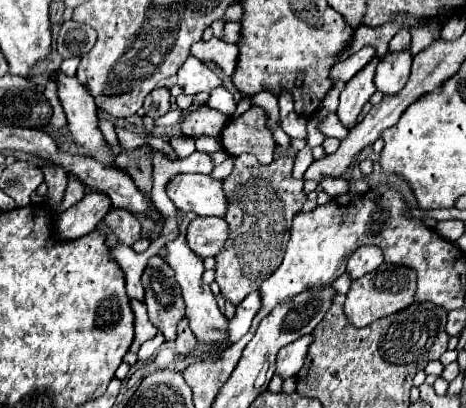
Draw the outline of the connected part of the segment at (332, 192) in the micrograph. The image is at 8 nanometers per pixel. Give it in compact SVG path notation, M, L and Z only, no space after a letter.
M328 176L324 177L320 182L320 186L331 198L338 197L342 193L345 194L349 191L348 181L341 178L334 180Z

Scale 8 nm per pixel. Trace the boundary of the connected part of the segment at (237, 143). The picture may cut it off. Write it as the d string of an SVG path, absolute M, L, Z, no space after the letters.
M251 105L243 115L237 119L231 119L223 133L221 133L221 145L231 157L239 157L241 153L253 153L259 163L267 165L273 161L273 149L275 139L273 131L267 125L269 117L265 109Z

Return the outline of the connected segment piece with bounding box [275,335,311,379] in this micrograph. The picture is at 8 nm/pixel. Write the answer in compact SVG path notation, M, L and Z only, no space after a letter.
M305 335L305 337L299 337L297 341L281 347L279 353L277 353L277 369L275 369L275 373L279 377L283 377L283 379L295 377L299 373L299 369L303 367L303 357L307 353L309 343L311 343L311 337Z

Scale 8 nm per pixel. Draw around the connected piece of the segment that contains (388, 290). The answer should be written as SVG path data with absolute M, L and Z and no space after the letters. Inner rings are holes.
M381 263L381 267L377 267L375 271L363 275L361 279L351 283L351 289L345 295L345 303L343 303L345 317L355 327L367 327L367 325L371 325L373 321L377 321L381 317L397 313L403 307L409 307L411 303L415 303L415 299L413 299L415 281L417 281L417 275L415 275L413 269Z

